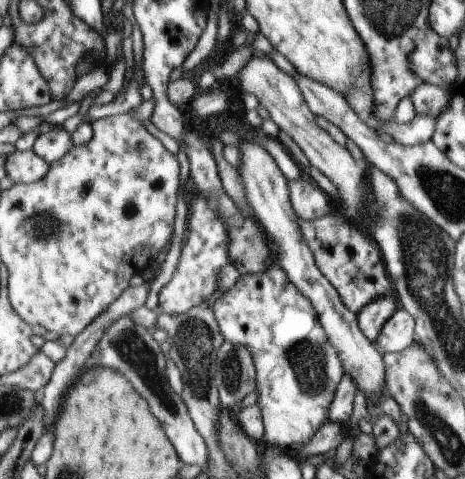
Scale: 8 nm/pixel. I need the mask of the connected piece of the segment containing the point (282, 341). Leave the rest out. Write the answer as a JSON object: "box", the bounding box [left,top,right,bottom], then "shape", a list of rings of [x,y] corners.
{"box":[212,265,343,450],"shape":[[[273,265],[261,274],[242,275],[218,300],[212,302],[212,306],[223,333],[222,340],[243,344],[253,354],[257,368],[256,405],[263,412],[265,440],[270,446],[279,446],[284,450],[309,444],[309,440],[327,420],[329,404],[336,394],[335,389],[340,384],[339,380],[343,380],[339,366],[340,356],[335,356],[332,343],[329,342],[309,298],[289,280],[283,268]]]}

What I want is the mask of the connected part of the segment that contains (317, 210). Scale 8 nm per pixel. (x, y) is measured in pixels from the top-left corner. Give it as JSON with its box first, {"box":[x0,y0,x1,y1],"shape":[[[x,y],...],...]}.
{"box":[288,180,330,222],"shape":[[[289,180],[288,183],[291,202],[299,218],[309,222],[330,212],[329,202],[320,187],[313,186],[309,180]]]}

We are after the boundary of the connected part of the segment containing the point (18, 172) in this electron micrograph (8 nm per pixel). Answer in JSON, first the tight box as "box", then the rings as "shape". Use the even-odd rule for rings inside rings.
{"box":[6,150,51,183],"shape":[[[35,150],[13,151],[6,157],[7,177],[13,183],[35,183],[43,180],[49,170],[51,164],[47,160],[43,160]]]}

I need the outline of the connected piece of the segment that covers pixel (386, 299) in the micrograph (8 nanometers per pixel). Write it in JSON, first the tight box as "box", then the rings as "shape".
{"box":[356,291,397,343],"shape":[[[390,291],[387,296],[381,296],[375,298],[375,300],[369,302],[356,314],[356,323],[361,331],[361,334],[369,340],[369,342],[375,343],[375,338],[379,334],[379,330],[389,317],[393,314],[397,307],[397,300],[395,293]]]}

